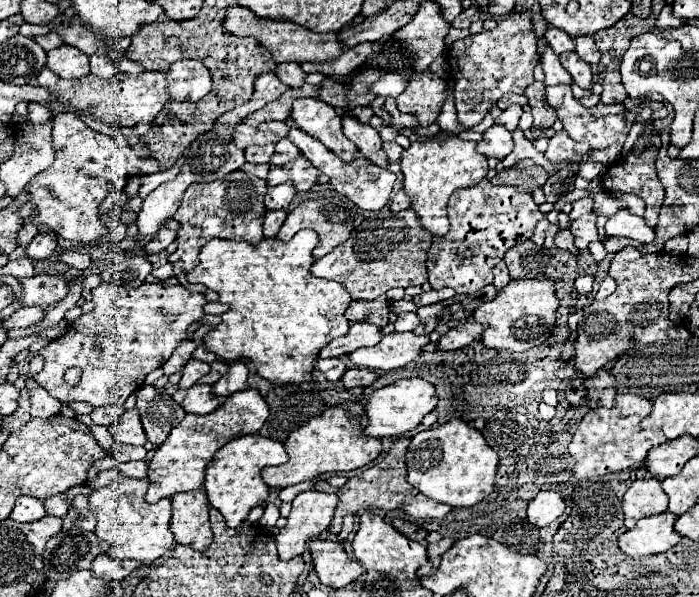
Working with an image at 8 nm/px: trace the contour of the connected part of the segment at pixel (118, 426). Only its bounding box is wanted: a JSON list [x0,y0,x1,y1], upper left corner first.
[109,409,147,445]

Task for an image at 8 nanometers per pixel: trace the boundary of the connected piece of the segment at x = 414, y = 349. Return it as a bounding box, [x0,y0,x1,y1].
[349,333,429,371]

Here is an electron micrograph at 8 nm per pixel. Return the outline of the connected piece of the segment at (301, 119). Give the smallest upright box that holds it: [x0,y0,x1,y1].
[291,99,359,163]

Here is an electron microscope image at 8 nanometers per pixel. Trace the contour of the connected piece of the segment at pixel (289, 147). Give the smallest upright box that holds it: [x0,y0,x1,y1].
[271,139,301,165]

